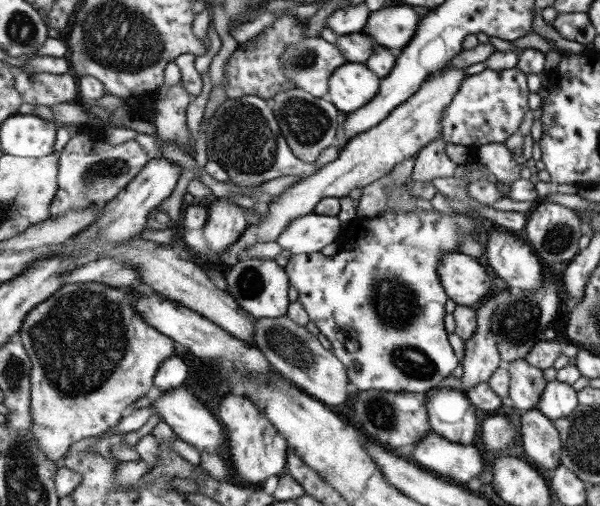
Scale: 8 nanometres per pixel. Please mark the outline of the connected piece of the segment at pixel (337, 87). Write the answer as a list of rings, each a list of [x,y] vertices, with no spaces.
[[[345,62],[329,76],[330,102],[345,114],[364,106],[379,89],[380,79],[364,63]]]

